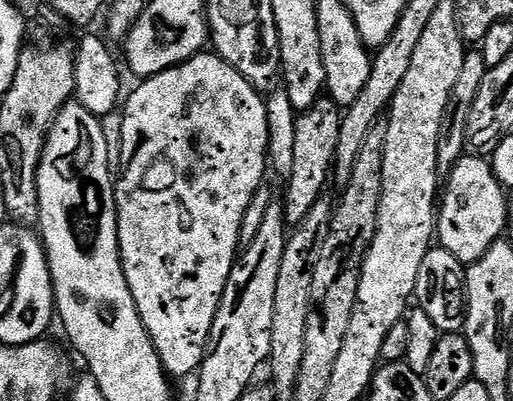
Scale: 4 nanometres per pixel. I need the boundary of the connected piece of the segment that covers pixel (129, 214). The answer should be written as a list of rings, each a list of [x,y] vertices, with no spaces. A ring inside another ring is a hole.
[[[215,52],[198,53],[192,58],[187,58],[178,66],[171,66],[170,69],[163,70],[161,74],[153,74],[151,78],[143,79],[139,85],[140,87],[138,87],[137,90],[129,96],[129,98],[127,95],[126,101],[122,106],[124,119],[122,120],[122,152],[120,153],[120,160],[121,163],[123,163],[123,166],[114,182],[116,187],[116,223],[118,224],[118,240],[120,241],[120,262],[124,265],[126,284],[134,296],[134,304],[138,308],[138,316],[142,320],[142,324],[146,328],[146,332],[150,336],[150,340],[158,352],[160,362],[164,366],[164,373],[171,376],[173,379],[184,378],[187,374],[190,374],[190,376],[195,375],[203,363],[204,350],[207,348],[208,337],[211,335],[211,325],[214,324],[215,313],[218,312],[219,301],[222,300],[223,289],[226,288],[227,278],[230,276],[231,268],[235,265],[238,257],[238,251],[240,250],[240,229],[242,228],[242,216],[246,216],[246,208],[250,208],[250,200],[254,200],[254,192],[265,181],[264,170],[266,174],[266,171],[269,169],[268,129],[266,128],[266,98],[261,91],[255,90],[254,87],[252,87],[251,84],[235,70],[235,68],[233,68],[230,64],[226,64],[226,60],[222,60],[220,55]]]

